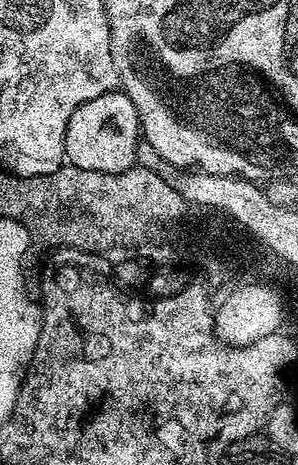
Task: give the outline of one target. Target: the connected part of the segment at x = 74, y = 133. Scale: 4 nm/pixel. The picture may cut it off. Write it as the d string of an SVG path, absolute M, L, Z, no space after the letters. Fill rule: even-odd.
M115 89L104 92L100 97L92 97L92 101L84 101L74 110L66 130L65 158L68 160L69 166L72 167L92 169L100 173L124 173L129 167L135 166L139 142L140 128L136 105L132 105L132 101L125 91Z

